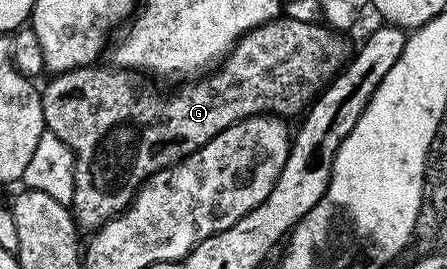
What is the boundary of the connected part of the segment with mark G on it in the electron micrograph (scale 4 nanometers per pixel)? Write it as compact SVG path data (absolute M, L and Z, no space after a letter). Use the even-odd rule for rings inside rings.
M279 16L271 22L260 24L234 45L222 59L220 68L187 81L171 94L157 94L152 87L146 86L141 73L115 68L110 64L81 66L78 70L53 75L49 79L51 82L40 90L42 111L47 131L64 140L67 148L74 153L72 213L79 227L93 232L109 218L115 218L134 201L134 195L147 178L164 168L175 166L241 118L267 112L301 115L330 79L346 65L352 54L352 49L339 31L318 22Z

